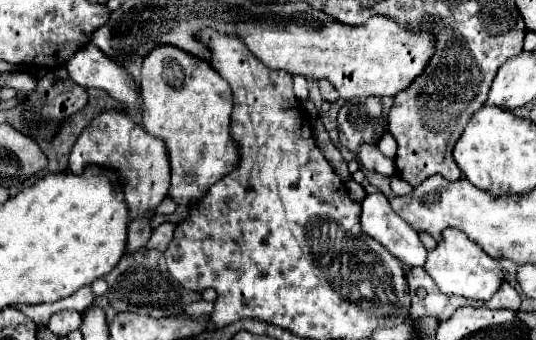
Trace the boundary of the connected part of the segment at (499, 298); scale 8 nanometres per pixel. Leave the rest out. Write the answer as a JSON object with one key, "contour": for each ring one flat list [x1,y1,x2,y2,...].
{"contour":[[504,279,500,289,496,291,496,295,486,303,482,301,482,307,490,307,490,309,518,309,520,307,520,295,516,293,516,289]]}

